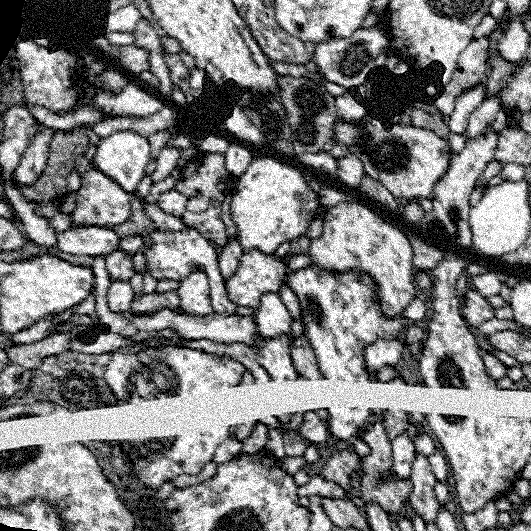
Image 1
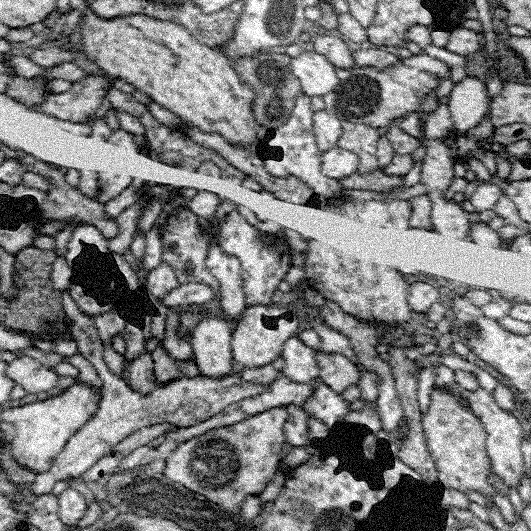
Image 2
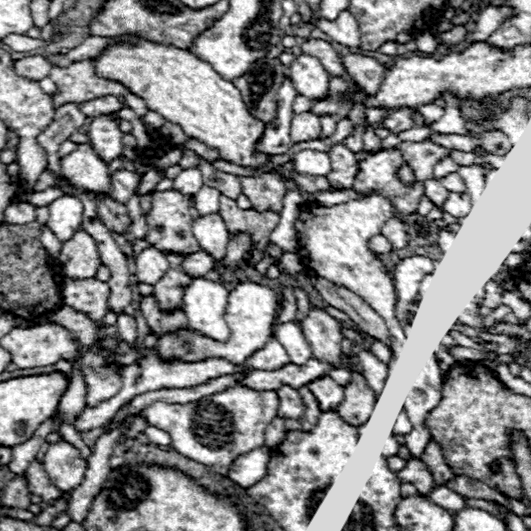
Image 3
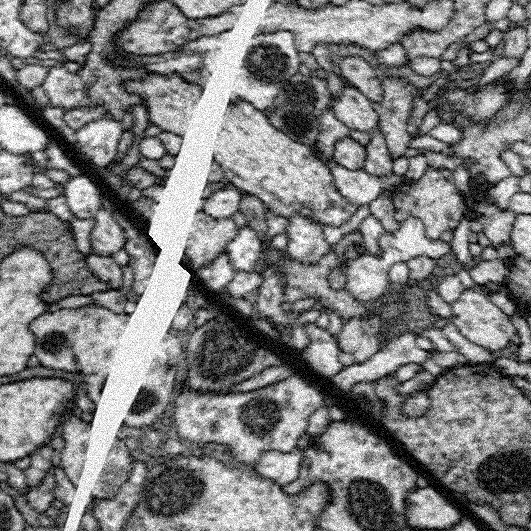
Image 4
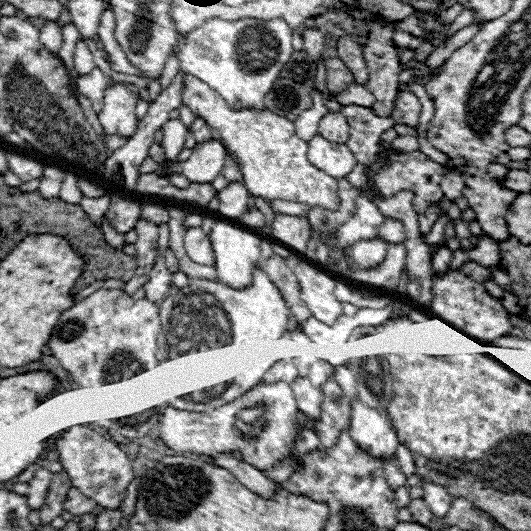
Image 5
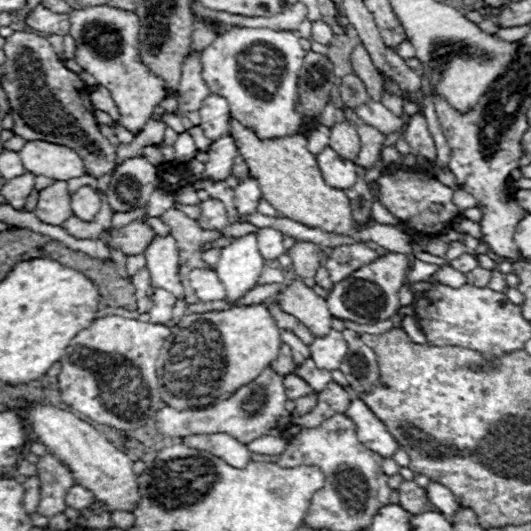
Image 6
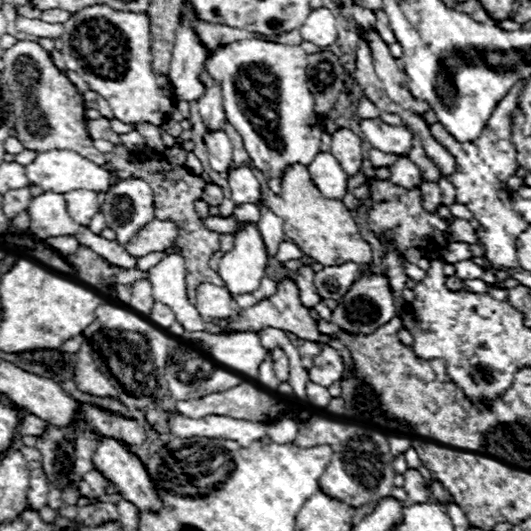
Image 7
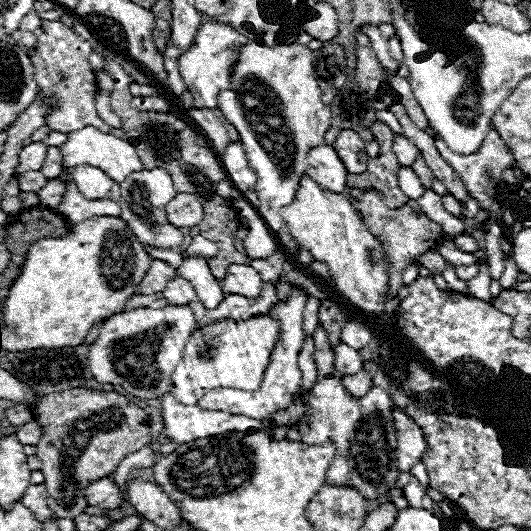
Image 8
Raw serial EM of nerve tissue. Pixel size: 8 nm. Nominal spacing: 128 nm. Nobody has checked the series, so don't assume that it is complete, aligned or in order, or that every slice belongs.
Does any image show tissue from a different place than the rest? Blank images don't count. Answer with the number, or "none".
none

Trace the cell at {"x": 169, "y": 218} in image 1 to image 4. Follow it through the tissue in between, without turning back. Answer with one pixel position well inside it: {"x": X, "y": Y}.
{"x": 243, "y": 283}

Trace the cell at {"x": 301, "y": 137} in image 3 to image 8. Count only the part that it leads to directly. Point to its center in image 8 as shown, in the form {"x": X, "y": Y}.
{"x": 349, "y": 146}

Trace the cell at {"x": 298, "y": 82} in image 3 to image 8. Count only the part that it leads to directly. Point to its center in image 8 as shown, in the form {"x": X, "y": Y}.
{"x": 407, "y": 156}

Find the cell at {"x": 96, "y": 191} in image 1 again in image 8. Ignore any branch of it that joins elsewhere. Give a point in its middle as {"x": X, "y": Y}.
{"x": 185, "y": 210}

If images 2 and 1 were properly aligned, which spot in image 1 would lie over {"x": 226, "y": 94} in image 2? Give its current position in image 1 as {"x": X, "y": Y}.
{"x": 277, "y": 105}

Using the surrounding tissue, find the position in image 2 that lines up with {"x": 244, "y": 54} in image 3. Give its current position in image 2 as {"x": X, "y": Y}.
{"x": 265, "y": 48}

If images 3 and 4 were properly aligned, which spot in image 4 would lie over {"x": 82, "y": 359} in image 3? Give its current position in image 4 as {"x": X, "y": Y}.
{"x": 98, "y": 351}

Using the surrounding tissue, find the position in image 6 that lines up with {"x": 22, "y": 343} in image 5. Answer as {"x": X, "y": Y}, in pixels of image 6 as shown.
{"x": 20, "y": 371}

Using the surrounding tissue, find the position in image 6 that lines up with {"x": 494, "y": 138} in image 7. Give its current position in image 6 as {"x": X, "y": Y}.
{"x": 497, "y": 132}

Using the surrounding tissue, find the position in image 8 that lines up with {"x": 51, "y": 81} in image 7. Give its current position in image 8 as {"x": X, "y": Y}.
{"x": 64, "y": 61}

